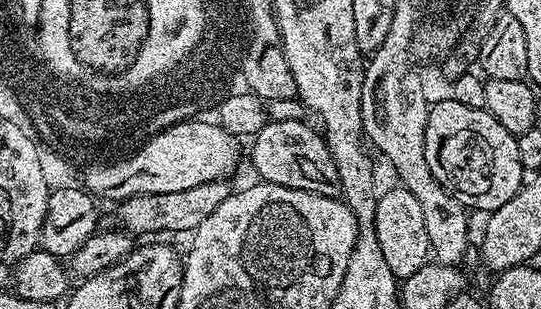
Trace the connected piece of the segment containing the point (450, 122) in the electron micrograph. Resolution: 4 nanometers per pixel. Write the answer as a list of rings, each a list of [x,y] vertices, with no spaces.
[[[445,98],[431,107],[428,114],[428,126],[424,134],[424,158],[432,170],[432,174],[440,181],[446,191],[452,193],[468,210],[474,208],[483,214],[496,211],[504,202],[511,200],[522,188],[524,173],[520,166],[520,150],[518,137],[513,136],[485,108],[464,106],[464,102],[456,102],[453,98]]]

